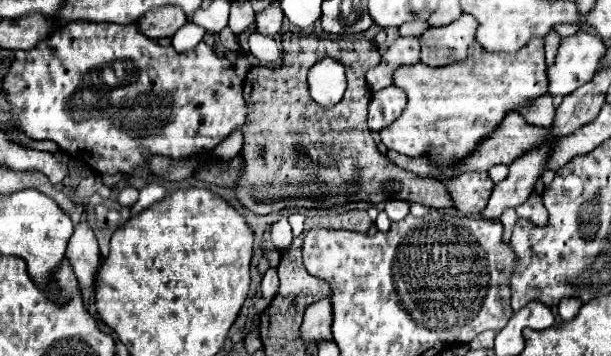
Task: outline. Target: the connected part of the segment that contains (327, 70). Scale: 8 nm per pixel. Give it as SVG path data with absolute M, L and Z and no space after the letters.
M323 57L309 69L309 89L323 107L339 103L345 91L345 65L339 59Z

